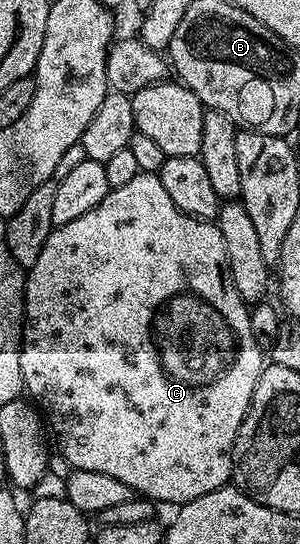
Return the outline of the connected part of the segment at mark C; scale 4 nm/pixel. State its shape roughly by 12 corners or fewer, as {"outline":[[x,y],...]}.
{"outline":[[160,174],[54,227],[19,369],[72,470],[234,478],[263,348]]}

